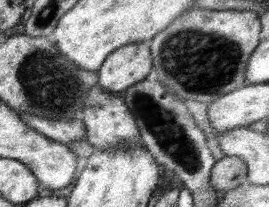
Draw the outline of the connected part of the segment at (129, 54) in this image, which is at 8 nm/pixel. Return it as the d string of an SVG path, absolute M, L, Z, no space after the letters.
M147 41L121 47L109 55L99 70L99 85L107 92L120 95L133 84L149 79L154 62L151 45Z

